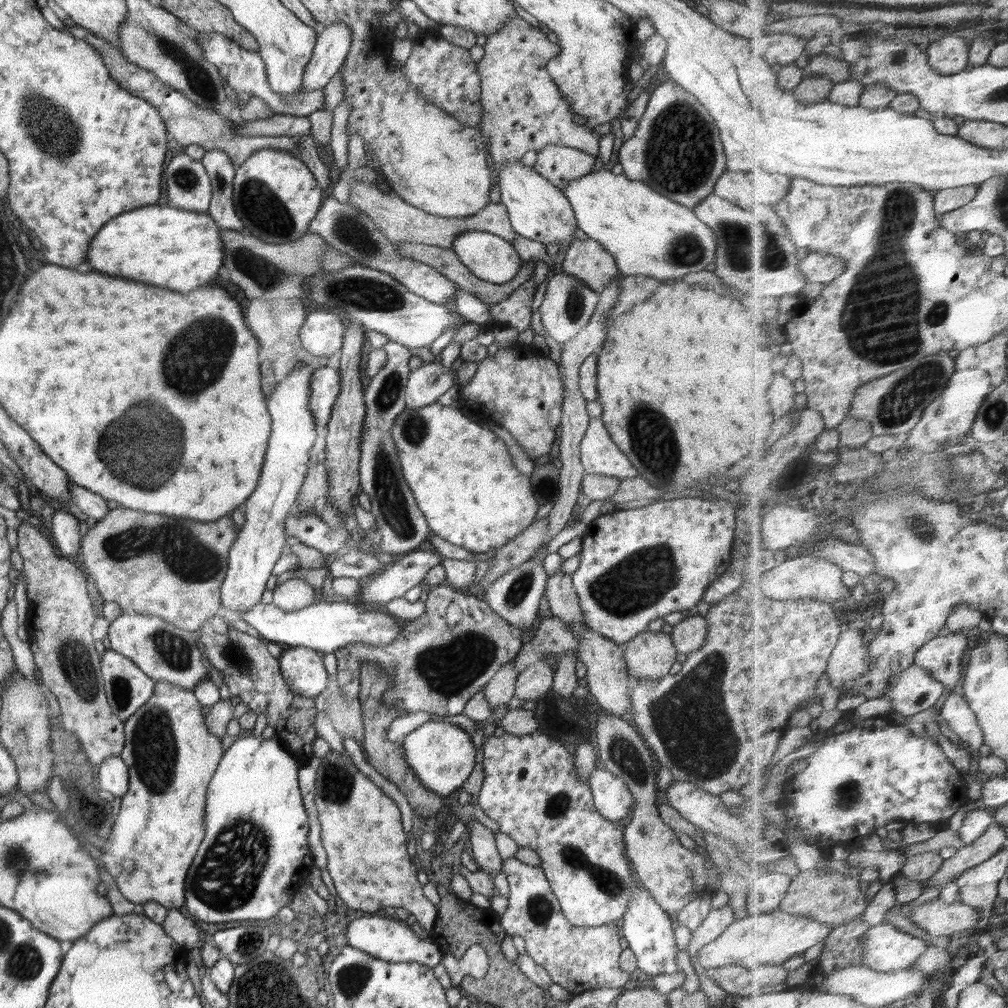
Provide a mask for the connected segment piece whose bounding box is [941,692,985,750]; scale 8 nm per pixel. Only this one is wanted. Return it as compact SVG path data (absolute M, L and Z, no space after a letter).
M953 692L944 702L941 714L949 723L952 731L958 734L970 749L980 750L985 745L984 730L976 712L968 700Z

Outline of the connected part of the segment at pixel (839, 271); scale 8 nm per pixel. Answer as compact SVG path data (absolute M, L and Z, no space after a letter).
M812 253L802 260L802 274L809 282L825 285L848 272L846 260L826 253Z

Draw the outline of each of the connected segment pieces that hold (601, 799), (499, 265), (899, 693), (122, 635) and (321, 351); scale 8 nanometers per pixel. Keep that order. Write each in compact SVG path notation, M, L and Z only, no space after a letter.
M601 765L594 768L589 778L596 811L606 821L618 825L626 818L635 804L627 784Z
M488 232L458 234L451 249L470 273L494 284L512 280L523 264L512 242Z
M915 665L896 674L882 698L892 700L895 711L912 718L934 708L946 689L930 671Z
M122 614L110 623L107 637L114 652L132 660L140 671L155 682L164 680L172 686L193 691L209 671L208 665L202 663L203 651L198 648L196 632L182 630L157 616Z
M328 311L311 312L299 332L302 346L315 357L330 357L342 348L345 336L342 317Z

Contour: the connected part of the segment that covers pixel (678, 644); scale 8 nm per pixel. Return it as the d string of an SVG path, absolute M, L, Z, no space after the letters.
M691 615L675 622L671 636L675 649L680 654L690 654L705 643L708 623L702 615Z

